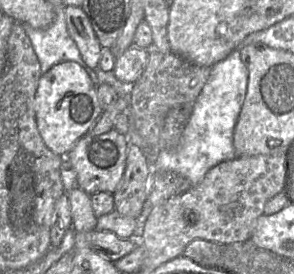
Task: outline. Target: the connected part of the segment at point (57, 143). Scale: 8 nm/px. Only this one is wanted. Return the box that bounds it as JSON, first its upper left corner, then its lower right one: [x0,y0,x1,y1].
[34,61,103,156]

